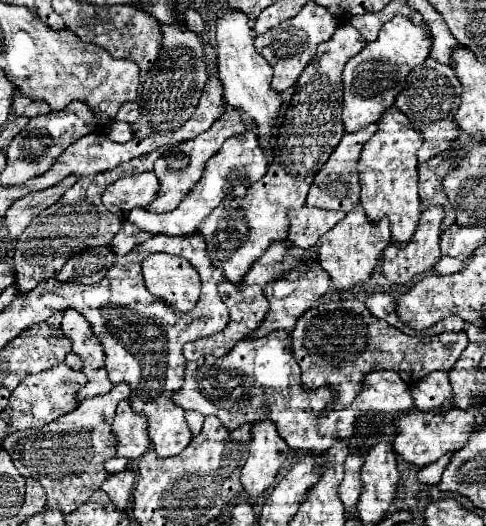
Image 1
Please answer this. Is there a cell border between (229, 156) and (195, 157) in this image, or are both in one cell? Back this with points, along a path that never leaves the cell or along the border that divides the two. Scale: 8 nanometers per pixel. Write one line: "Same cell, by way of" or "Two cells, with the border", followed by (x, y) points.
Two cells, with the border (185, 196), (197, 185), (197, 182), (199, 182), (203, 175), (207, 162), (220, 152), (225, 140), (239, 134), (244, 134), (248, 129)

